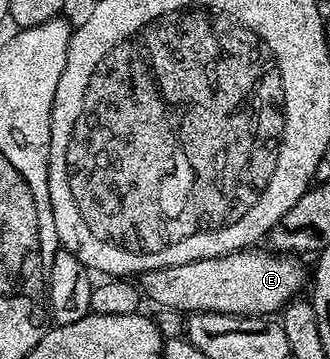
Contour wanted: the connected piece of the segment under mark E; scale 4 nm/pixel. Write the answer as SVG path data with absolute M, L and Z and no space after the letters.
M246 247L226 256L212 256L203 260L184 262L167 268L153 268L151 272L141 273L142 292L159 308L171 307L183 314L196 312L223 312L233 316L264 316L281 313L282 309L299 295L302 283L307 283L308 272L302 269L302 264L294 254L271 254L254 252L253 247Z

